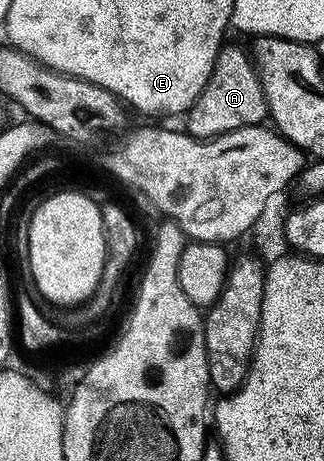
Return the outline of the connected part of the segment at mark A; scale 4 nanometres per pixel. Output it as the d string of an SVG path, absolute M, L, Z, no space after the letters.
M221 46L210 80L192 103L192 109L187 111L187 132L196 139L212 139L246 125L261 124L268 117L268 98L251 53L240 46Z

